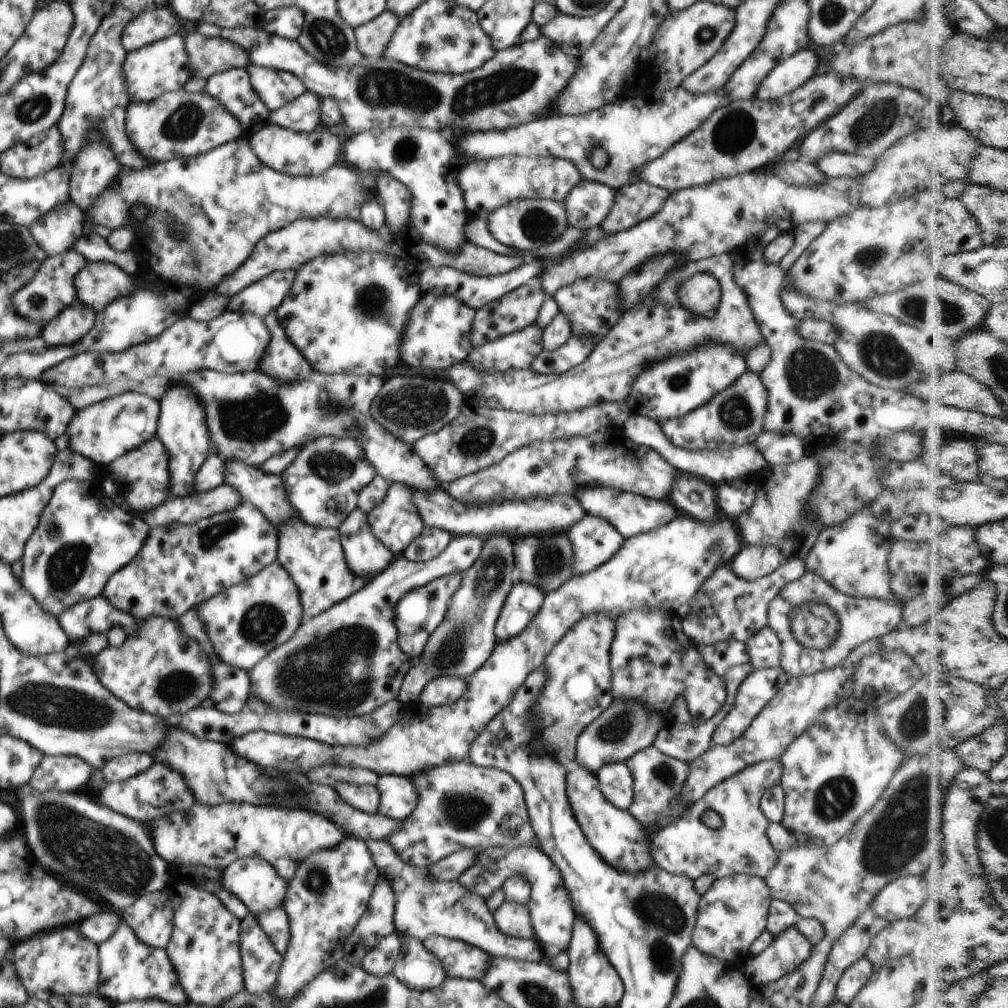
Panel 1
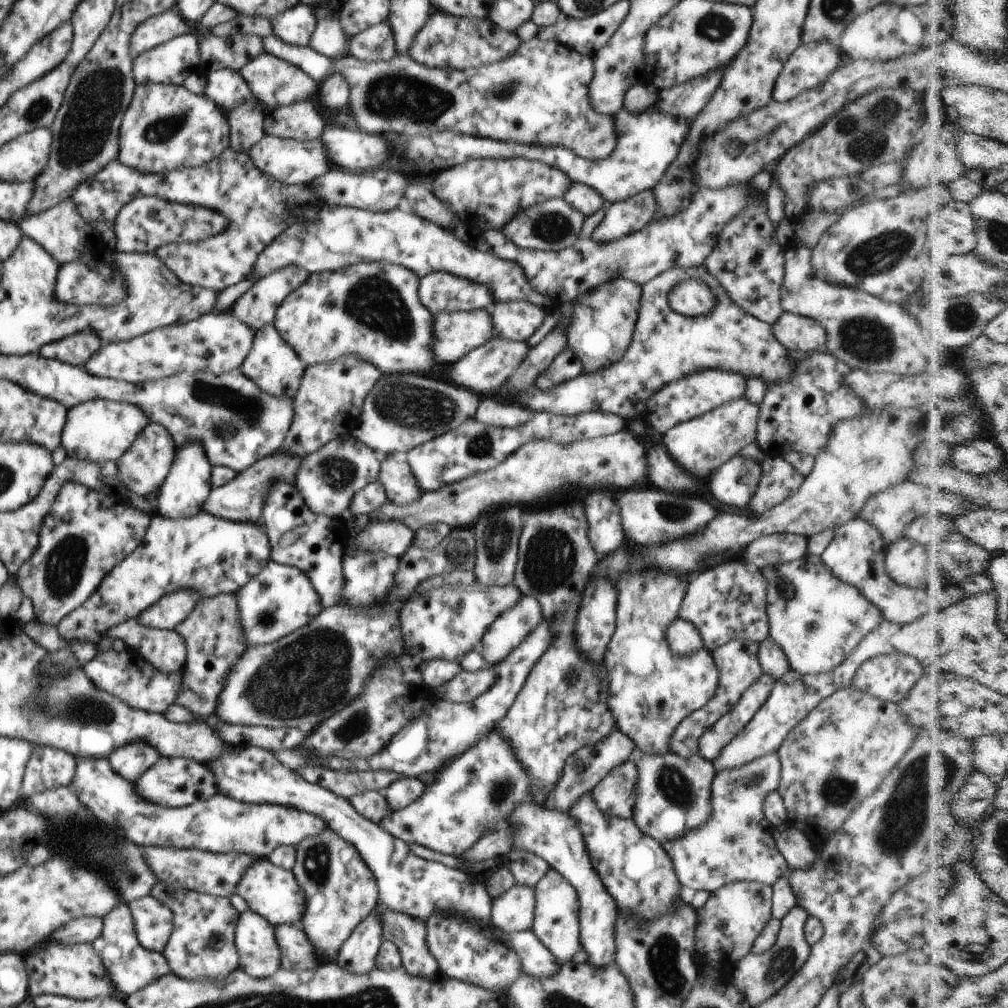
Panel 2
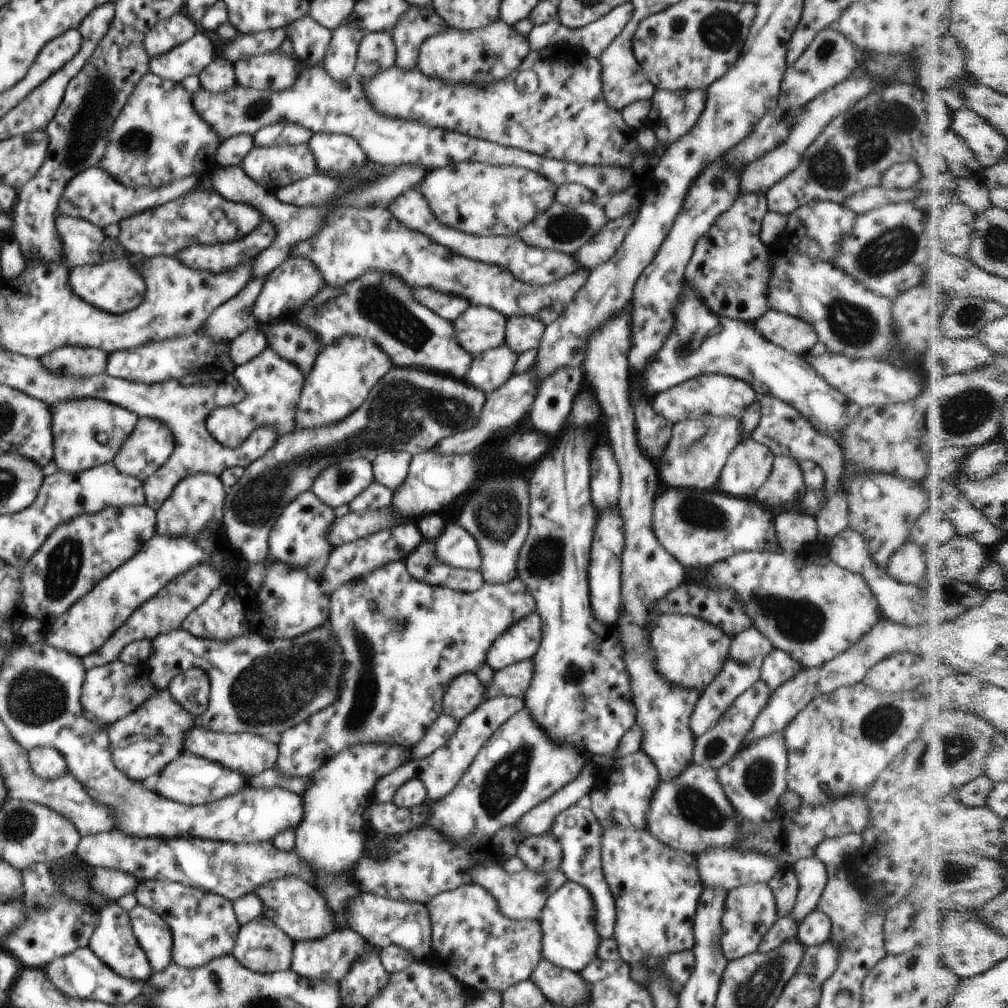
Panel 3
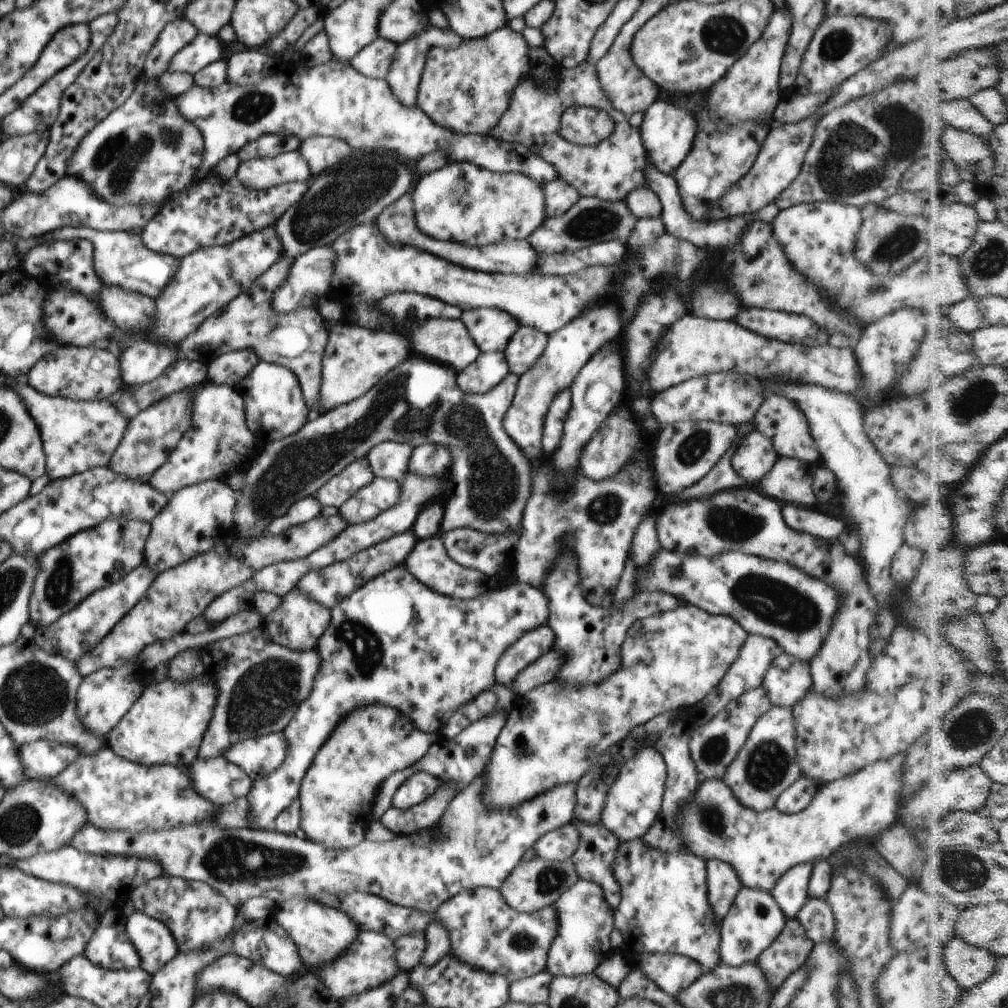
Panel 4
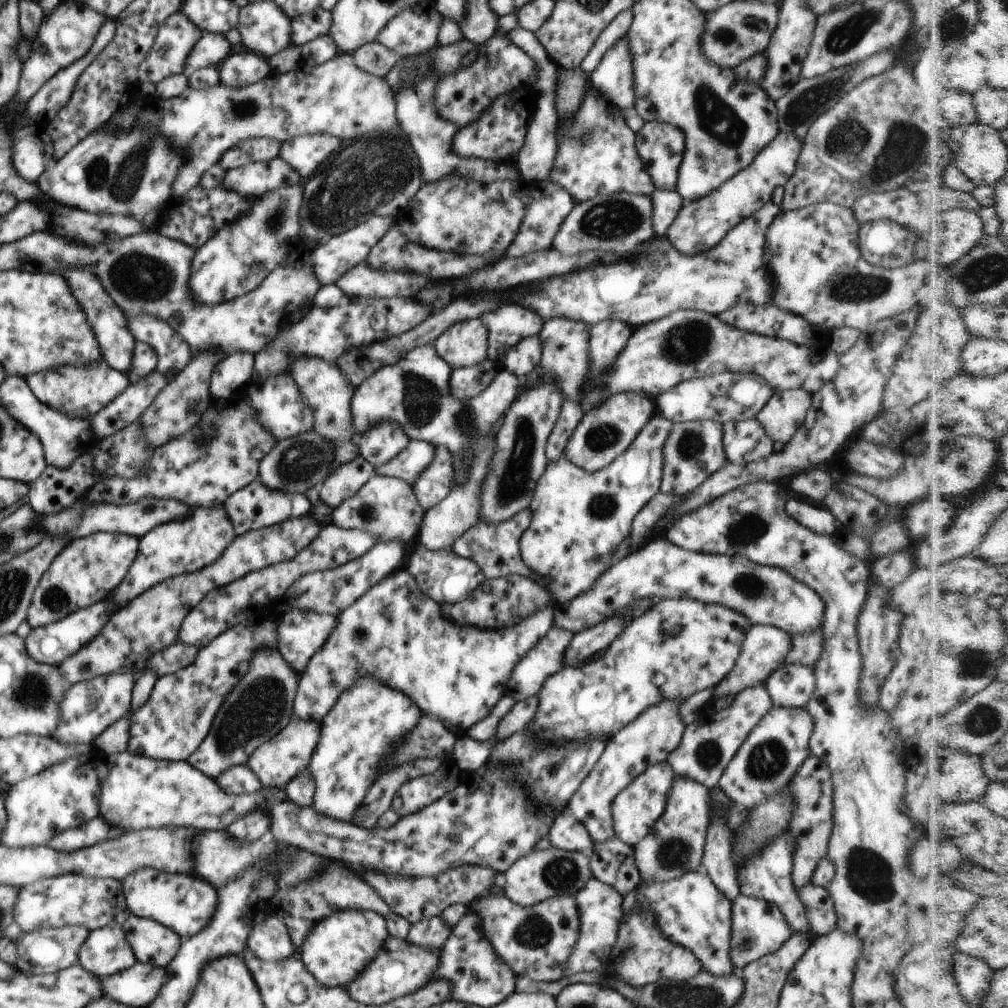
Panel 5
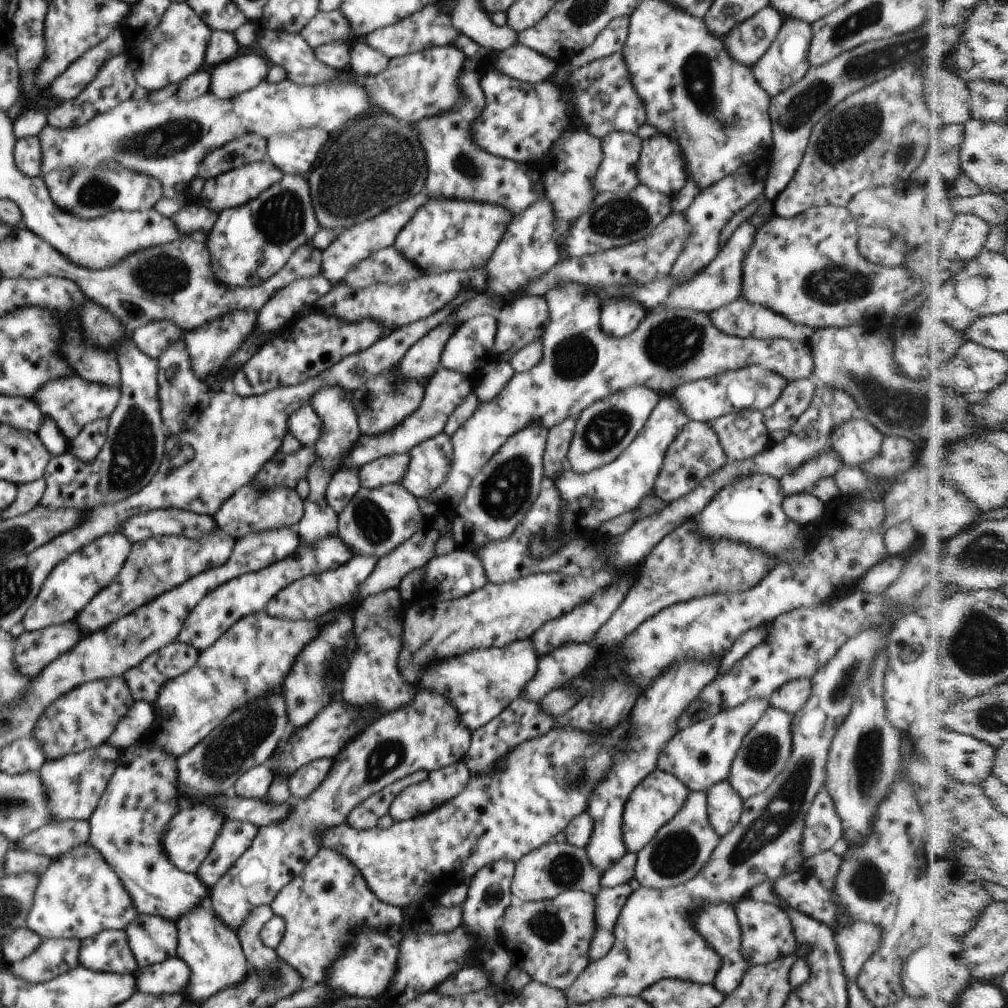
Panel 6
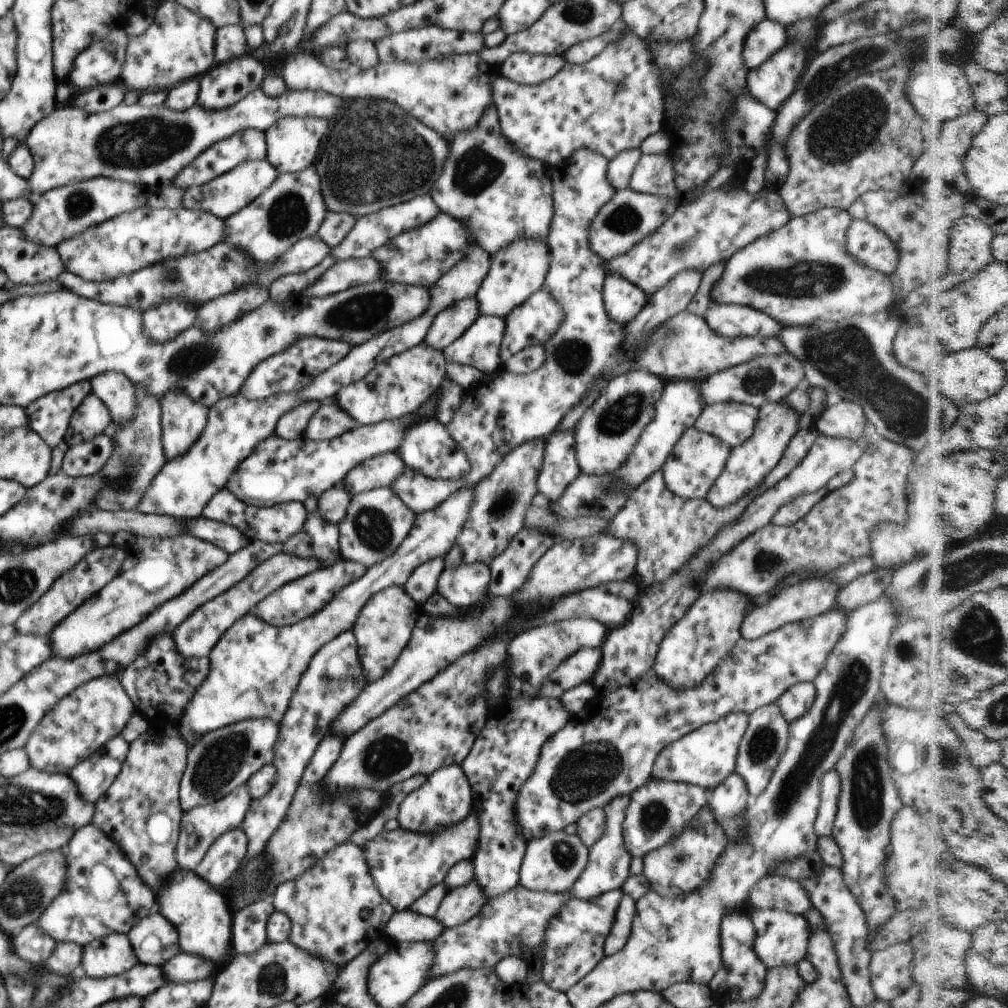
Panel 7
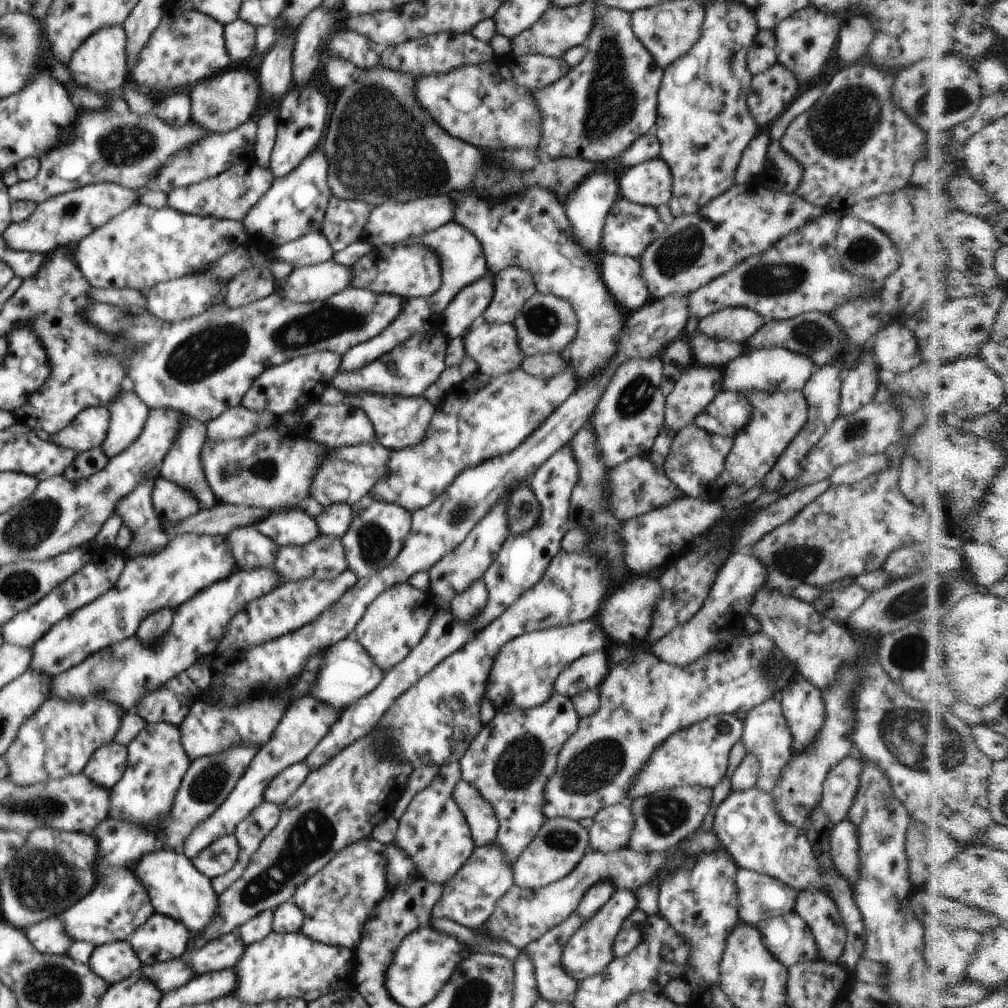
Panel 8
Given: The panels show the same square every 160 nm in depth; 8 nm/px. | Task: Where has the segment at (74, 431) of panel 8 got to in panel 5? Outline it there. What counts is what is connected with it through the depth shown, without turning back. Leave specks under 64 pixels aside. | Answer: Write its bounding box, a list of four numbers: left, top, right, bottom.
[26,360,130,418]

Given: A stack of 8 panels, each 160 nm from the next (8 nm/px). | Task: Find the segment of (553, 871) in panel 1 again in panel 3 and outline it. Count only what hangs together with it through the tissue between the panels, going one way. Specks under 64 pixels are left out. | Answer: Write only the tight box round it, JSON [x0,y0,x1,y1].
[538,881,601,973]

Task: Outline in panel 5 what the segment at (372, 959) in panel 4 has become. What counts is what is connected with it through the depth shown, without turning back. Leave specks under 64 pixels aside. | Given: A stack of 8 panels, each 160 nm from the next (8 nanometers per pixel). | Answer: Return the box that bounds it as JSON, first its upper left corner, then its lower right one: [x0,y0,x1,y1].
[348,937,440,1005]

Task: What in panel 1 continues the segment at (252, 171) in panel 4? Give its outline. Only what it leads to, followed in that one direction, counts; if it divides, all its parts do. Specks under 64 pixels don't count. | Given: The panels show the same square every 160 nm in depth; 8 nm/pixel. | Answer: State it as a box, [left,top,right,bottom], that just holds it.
[248,123,342,176]

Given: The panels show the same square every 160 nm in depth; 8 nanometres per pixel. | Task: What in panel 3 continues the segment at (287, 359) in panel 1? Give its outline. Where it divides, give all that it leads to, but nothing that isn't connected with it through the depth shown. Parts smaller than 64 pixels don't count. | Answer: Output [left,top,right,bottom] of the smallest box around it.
[206,347,305,446]

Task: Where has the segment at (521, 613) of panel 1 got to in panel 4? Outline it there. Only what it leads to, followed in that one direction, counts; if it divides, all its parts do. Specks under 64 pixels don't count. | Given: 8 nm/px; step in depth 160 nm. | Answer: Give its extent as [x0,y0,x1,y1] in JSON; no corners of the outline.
[495,625,555,690]

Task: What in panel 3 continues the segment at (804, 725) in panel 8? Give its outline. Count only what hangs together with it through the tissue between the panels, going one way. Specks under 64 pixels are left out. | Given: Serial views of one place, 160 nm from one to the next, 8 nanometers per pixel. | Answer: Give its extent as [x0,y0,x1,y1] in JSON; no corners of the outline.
[761,648,801,692]

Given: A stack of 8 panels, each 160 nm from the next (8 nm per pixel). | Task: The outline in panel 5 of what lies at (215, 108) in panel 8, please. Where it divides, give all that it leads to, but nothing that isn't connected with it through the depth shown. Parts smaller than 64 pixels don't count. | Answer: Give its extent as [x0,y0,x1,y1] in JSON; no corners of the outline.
[218,51,272,88]

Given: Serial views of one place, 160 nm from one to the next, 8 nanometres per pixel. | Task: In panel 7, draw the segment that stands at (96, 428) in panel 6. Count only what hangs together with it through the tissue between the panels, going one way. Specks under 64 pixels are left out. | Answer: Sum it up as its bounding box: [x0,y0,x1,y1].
[61,433,115,477]

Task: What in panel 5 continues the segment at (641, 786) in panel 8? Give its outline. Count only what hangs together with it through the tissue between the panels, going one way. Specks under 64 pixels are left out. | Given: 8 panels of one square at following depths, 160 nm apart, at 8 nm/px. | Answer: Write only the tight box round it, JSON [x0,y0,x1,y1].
[667,684,772,790]

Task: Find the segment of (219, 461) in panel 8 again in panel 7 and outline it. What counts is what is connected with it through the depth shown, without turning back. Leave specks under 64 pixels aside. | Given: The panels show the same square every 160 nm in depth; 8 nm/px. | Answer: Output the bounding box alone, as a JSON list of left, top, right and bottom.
[226,392,437,507]

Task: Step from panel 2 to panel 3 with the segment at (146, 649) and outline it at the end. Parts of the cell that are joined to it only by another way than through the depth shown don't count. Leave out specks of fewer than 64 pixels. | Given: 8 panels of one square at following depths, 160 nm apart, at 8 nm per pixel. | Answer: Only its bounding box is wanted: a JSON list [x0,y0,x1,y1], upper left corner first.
[149,623,344,739]

